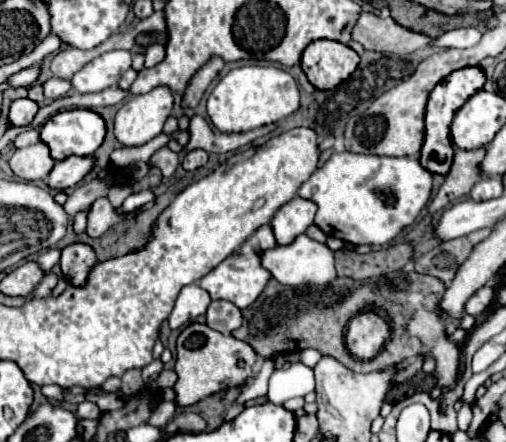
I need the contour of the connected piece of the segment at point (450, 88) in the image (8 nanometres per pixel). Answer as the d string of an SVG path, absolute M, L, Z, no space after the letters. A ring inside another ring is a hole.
M463 67L463 69L457 69L451 75L447 75L431 91L429 103L427 103L427 113L425 113L425 143L421 147L421 165L425 169L429 169L431 173L439 173L439 175L449 173L449 167L453 162L453 143L451 143L451 137L449 137L449 125L451 125L457 109L471 95L475 95L479 89L483 89L485 81L487 79L485 79L485 73L483 73L481 67Z

